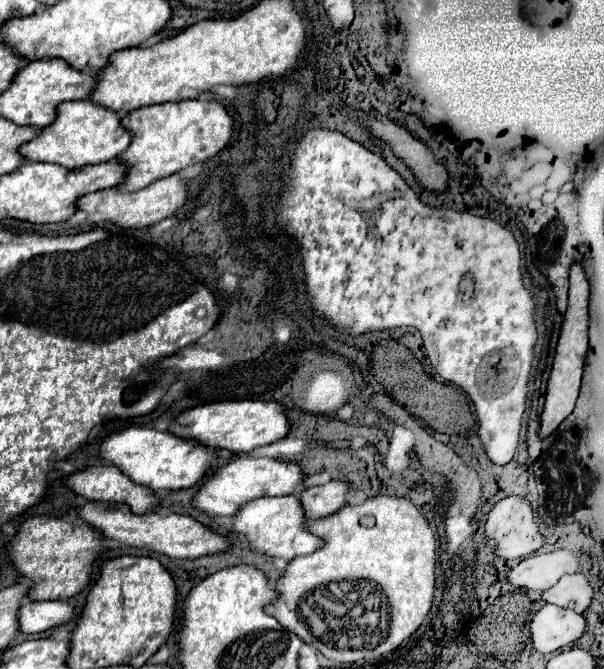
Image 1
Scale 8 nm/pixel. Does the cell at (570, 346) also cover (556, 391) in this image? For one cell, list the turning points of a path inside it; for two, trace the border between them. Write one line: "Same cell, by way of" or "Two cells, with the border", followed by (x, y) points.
Same cell, by way of (570, 370)

